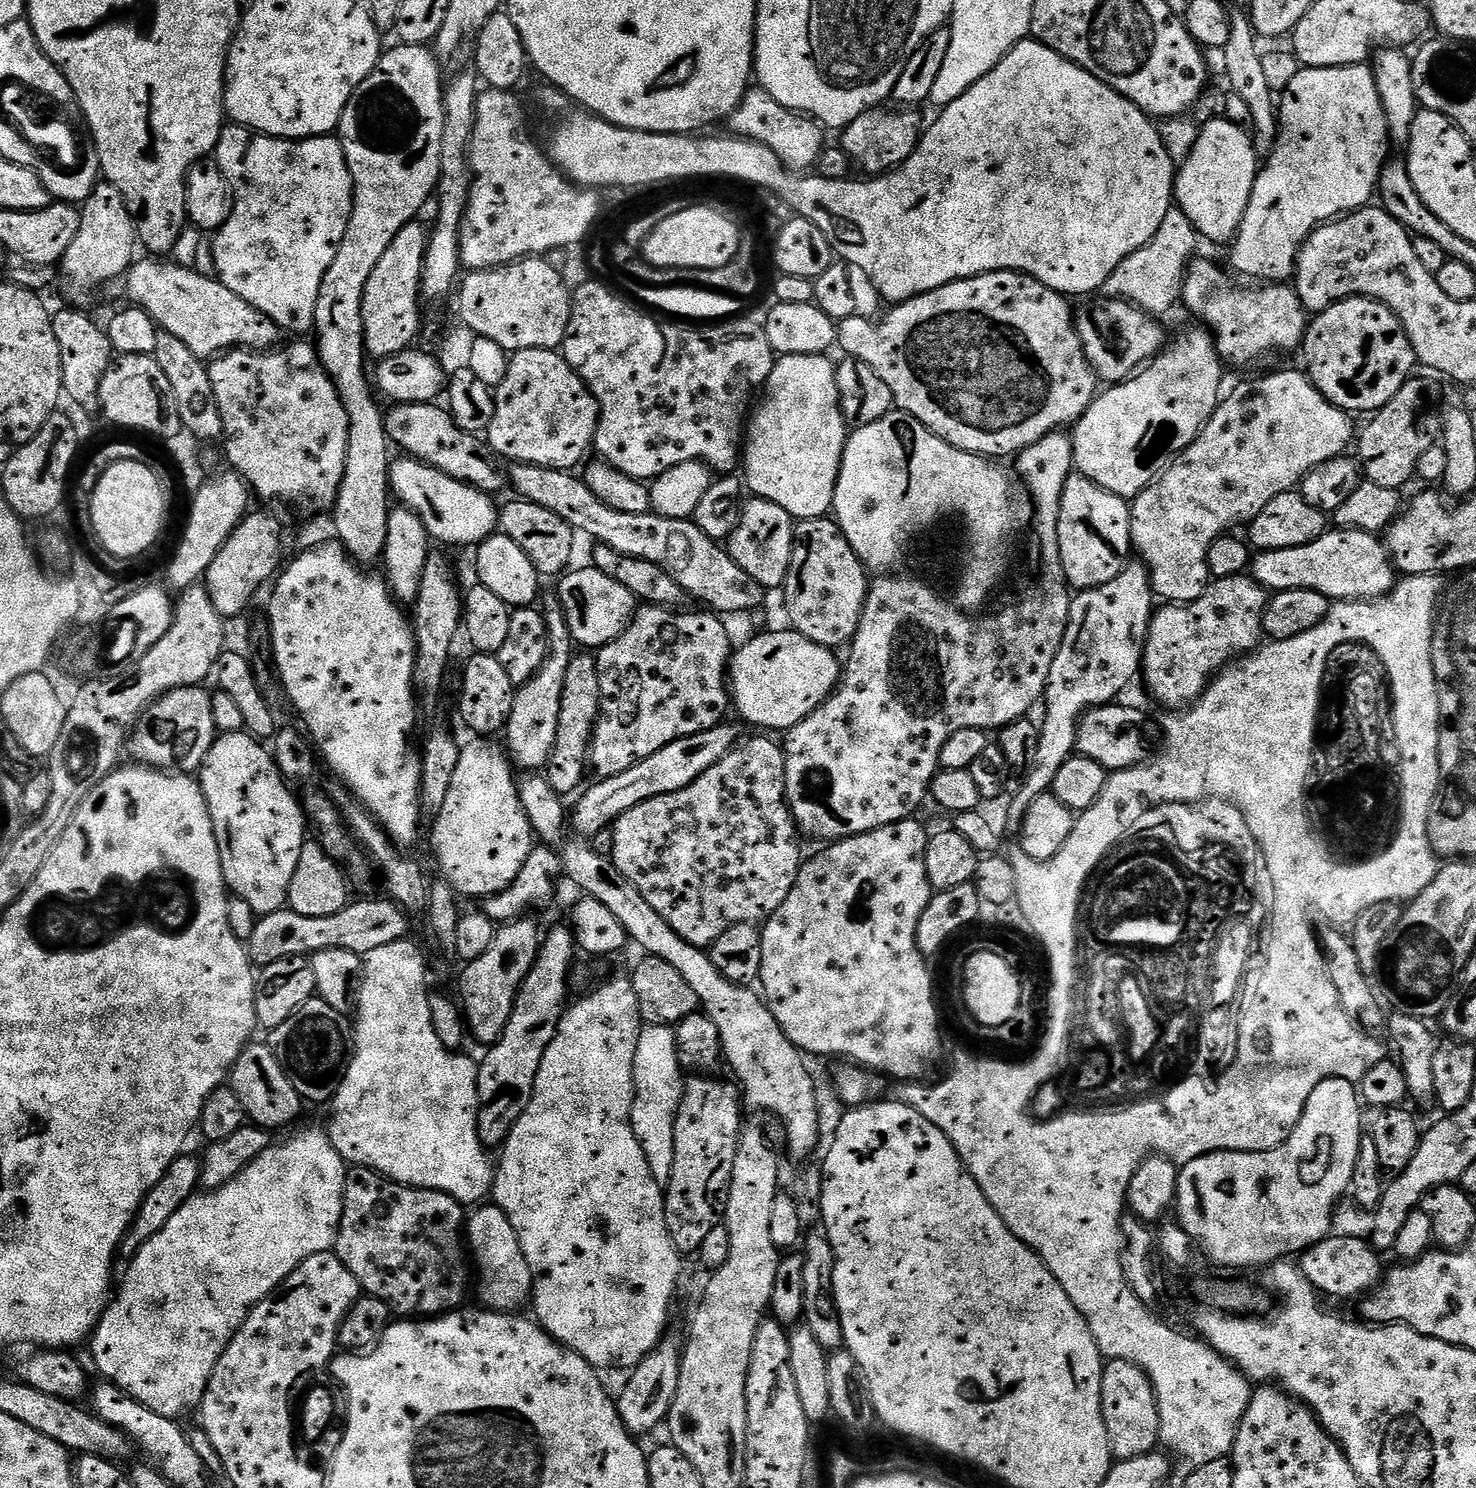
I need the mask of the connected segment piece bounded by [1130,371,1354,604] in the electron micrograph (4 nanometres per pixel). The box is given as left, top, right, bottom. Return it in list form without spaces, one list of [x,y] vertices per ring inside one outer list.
[[[1303,371],[1300,372],[1276,372],[1273,376],[1260,376],[1257,380],[1248,380],[1245,384],[1240,384],[1232,393],[1225,395],[1220,403],[1216,405],[1216,412],[1212,415],[1212,419],[1204,425],[1204,429],[1197,436],[1196,441],[1188,447],[1184,452],[1180,453],[1159,477],[1152,481],[1147,488],[1142,489],[1136,497],[1131,501],[1130,511],[1132,514],[1132,547],[1135,555],[1148,567],[1148,576],[1152,579],[1152,591],[1157,597],[1161,596],[1161,601],[1175,602],[1177,604],[1189,604],[1194,602],[1198,597],[1208,589],[1210,583],[1210,573],[1208,571],[1208,551],[1210,546],[1220,536],[1225,535],[1235,524],[1241,526],[1247,525],[1258,514],[1262,514],[1262,510],[1266,510],[1266,506],[1278,494],[1293,491],[1303,480],[1306,474],[1310,474],[1310,470],[1314,470],[1314,466],[1318,466],[1322,462],[1330,462],[1330,458],[1345,455],[1344,448],[1353,443],[1354,428],[1352,432],[1353,417],[1341,410],[1338,406],[1330,403],[1325,396],[1312,385],[1312,381],[1308,379]]]

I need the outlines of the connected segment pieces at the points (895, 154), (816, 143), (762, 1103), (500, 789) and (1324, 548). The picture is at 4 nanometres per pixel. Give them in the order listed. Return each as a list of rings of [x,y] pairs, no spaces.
[[[877,106],[862,113],[854,122],[850,122],[839,133],[839,147],[847,154],[849,161],[861,168],[864,174],[883,174],[896,168],[920,143],[922,123],[919,111],[896,110],[887,112],[887,107]]]
[[[759,86],[749,87],[742,102],[727,117],[726,124],[732,127],[729,128],[731,135],[743,136],[746,140],[753,140],[772,150],[789,170],[811,169],[826,144],[825,133],[817,121],[803,112],[791,112],[782,106],[782,102],[774,102],[768,91]]]
[[[710,958],[704,960],[704,988],[697,987],[696,996],[700,999],[703,1014],[717,1027],[723,1063],[732,1067],[735,1083],[742,1089],[743,1103],[777,1116],[784,1123],[789,1150],[796,1156],[811,1157],[816,1144],[821,1143],[816,1084],[804,1065],[805,1057],[800,1049],[786,1038],[761,993],[752,990],[730,982]]]
[[[476,738],[473,741],[473,744],[465,743],[461,747],[458,767],[454,769],[446,800],[441,812],[434,818],[433,824],[436,825],[432,828],[432,848],[436,851],[439,875],[456,894],[487,898],[506,890],[514,878],[518,878],[518,870],[522,870],[526,858],[532,853],[534,833],[520,801],[517,777],[512,777],[513,765],[509,757],[501,749],[500,753],[487,739]]]
[[[1357,528],[1328,530],[1306,546],[1273,552],[1257,551],[1251,561],[1250,572],[1263,588],[1273,593],[1305,588],[1321,592],[1332,602],[1378,600],[1392,591],[1398,572],[1387,547],[1376,540],[1379,539],[1373,533],[1359,532]]]

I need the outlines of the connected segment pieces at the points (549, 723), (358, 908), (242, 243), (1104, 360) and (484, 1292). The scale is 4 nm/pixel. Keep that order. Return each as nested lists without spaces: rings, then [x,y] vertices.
[[[549,598],[542,604],[542,611],[548,631],[549,654],[540,669],[527,682],[517,687],[514,710],[510,710],[506,729],[507,755],[517,765],[520,763],[522,767],[528,768],[524,770],[543,769],[554,750],[554,738],[558,734],[558,710],[562,710],[562,686],[566,682],[566,666],[570,666],[574,655],[574,641],[559,600]]]
[[[356,898],[338,914],[330,914],[326,918],[306,918],[291,910],[271,912],[269,916],[257,919],[254,934],[246,942],[249,957],[256,966],[273,964],[282,958],[295,956],[311,957],[313,952],[322,950],[350,950],[361,958],[370,950],[378,950],[378,946],[386,946],[395,940],[405,939],[408,933],[409,913],[391,899]]]
[[[229,123],[220,129],[220,137],[216,143],[214,163],[220,167],[220,173],[224,175],[232,191],[230,218],[226,218],[226,222],[215,233],[212,240],[216,276],[227,288],[234,290],[234,294],[238,294],[238,298],[250,302],[250,306],[254,306],[254,310],[262,310],[262,314],[266,314],[266,318],[273,320],[285,333],[308,334],[313,331],[316,322],[318,290],[322,290],[322,278],[326,274],[326,270],[330,270],[330,262],[334,262],[334,254],[338,254],[338,246],[342,242],[342,238],[346,238],[346,226],[350,222],[352,213],[352,175],[348,169],[346,154],[342,150],[339,139],[332,134],[312,136],[309,140],[278,140],[275,136],[257,135],[256,141],[249,148],[248,136],[250,137],[249,129],[241,128],[239,124]]]
[[[1096,298],[1089,312],[1075,313],[1076,332],[1080,335],[1080,341],[1084,347],[1084,353],[1092,371],[1105,385],[1121,384],[1137,370],[1143,369],[1154,356],[1159,356],[1165,347],[1164,328],[1159,324],[1157,317],[1151,312],[1143,312],[1137,304],[1130,304],[1119,298]]]
[[[480,1206],[466,1220],[466,1244],[470,1249],[474,1268],[480,1271],[480,1300],[485,1309],[493,1312],[509,1314],[520,1310],[529,1303],[532,1294],[532,1271],[522,1254],[522,1246],[518,1234],[514,1234],[514,1226],[510,1226],[510,1218],[502,1209]]]

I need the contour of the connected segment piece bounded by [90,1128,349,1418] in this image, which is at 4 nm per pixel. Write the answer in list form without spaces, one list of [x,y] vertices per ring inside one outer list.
[[[312,1128],[309,1132],[300,1132],[297,1136],[282,1141],[281,1144],[273,1143],[262,1154],[258,1154],[254,1162],[247,1164],[229,1184],[201,1191],[188,1199],[182,1210],[178,1210],[178,1214],[174,1214],[174,1218],[170,1218],[170,1222],[166,1222],[166,1226],[162,1226],[162,1230],[158,1230],[158,1234],[154,1234],[154,1238],[150,1238],[150,1242],[146,1242],[146,1246],[142,1246],[142,1250],[138,1250],[138,1254],[127,1261],[128,1269],[124,1272],[124,1281],[121,1284],[119,1281],[110,1303],[101,1314],[100,1321],[96,1323],[90,1345],[92,1344],[92,1360],[96,1363],[97,1370],[104,1375],[101,1377],[115,1384],[128,1399],[137,1400],[142,1406],[154,1410],[154,1414],[180,1418],[183,1412],[188,1412],[191,1408],[193,1411],[204,1396],[218,1358],[226,1350],[236,1331],[244,1325],[244,1320],[252,1313],[252,1307],[272,1295],[299,1264],[306,1262],[306,1258],[314,1258],[314,1254],[335,1249],[348,1173],[346,1161],[340,1157],[338,1150],[334,1150],[327,1131],[320,1129],[319,1132]]]

